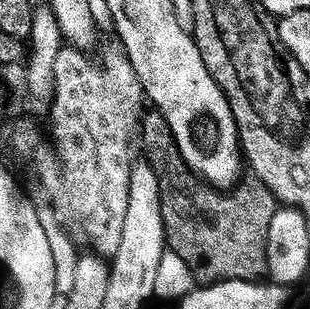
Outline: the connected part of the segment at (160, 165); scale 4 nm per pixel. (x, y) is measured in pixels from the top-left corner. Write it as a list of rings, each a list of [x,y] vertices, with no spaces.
[[[147,110],[141,116],[140,131],[141,127],[141,154],[156,175],[168,250],[188,265],[198,285],[229,279],[261,280],[266,275],[266,237],[276,209],[274,195],[253,177],[247,178],[247,183],[239,182],[232,193],[199,179],[180,157],[168,121],[158,111]]]

